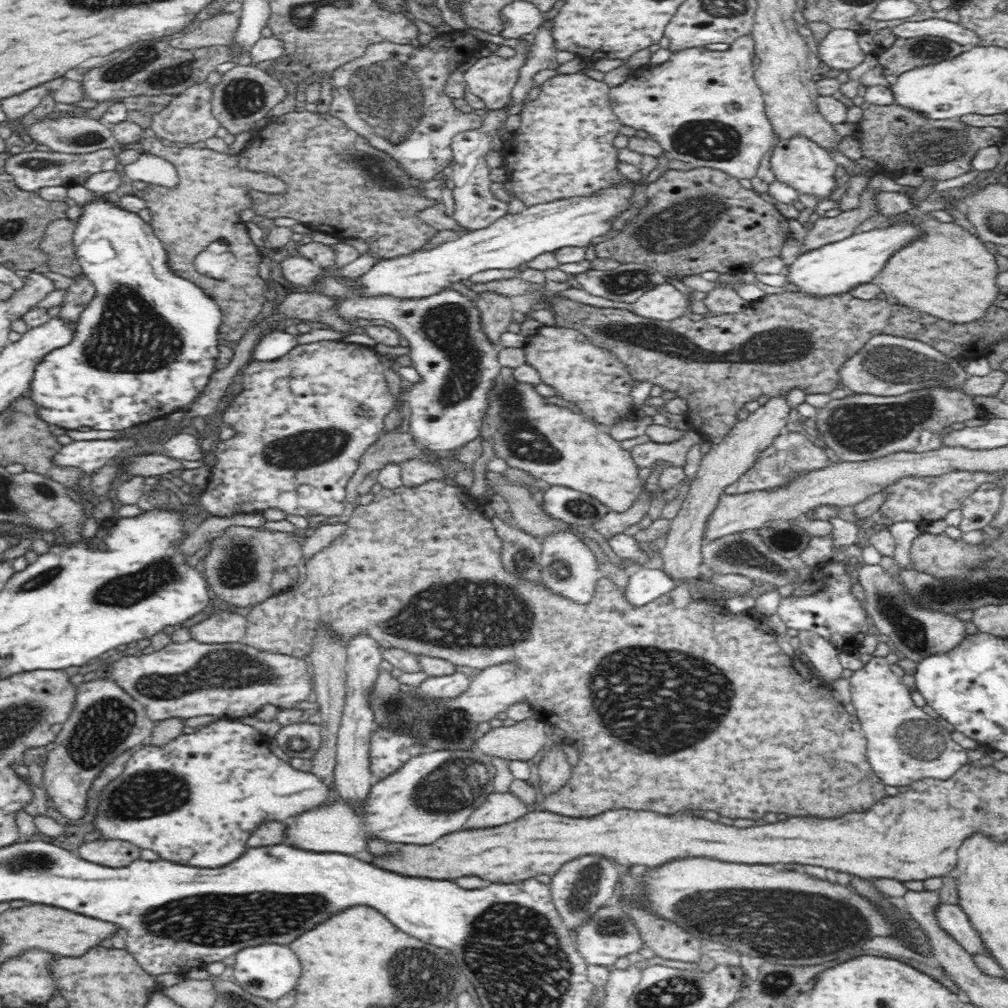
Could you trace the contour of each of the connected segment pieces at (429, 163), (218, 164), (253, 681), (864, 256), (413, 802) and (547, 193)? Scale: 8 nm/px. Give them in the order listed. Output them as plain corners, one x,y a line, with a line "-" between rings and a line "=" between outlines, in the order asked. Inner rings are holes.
462,31
430,36
430,40
411,40
409,43
382,40
380,43
368,45
361,57
338,65
332,74
332,90
344,88
354,98
360,118
366,120
374,128
374,134
378,136
378,138
372,136
374,142
370,140
370,134
363,136
373,148
382,150
384,142
388,142
389,156
392,158
392,144
402,144
402,168
412,177
428,182
438,172
448,172
454,160
454,151
451,147
454,136
464,131
479,129
483,125
483,116
460,111
454,107
452,99
444,94
444,84
449,80
450,74
456,72
458,68
466,68
466,64
470,64
471,55
474,55
473,52
480,46
482,46
480,40
=
145,135
140,142
144,153
160,156
172,162
178,171
179,183
174,188
152,185
147,190
141,190
137,195
145,200
146,207
152,213
149,223
166,249
167,266
178,276
197,284
216,301
219,307
230,306
230,302
236,300
250,300
250,306
254,306
250,308
250,312
256,318
256,314
260,312
260,304
266,300
262,292
263,280
258,276
258,264
262,256
240,217
240,210
245,208
248,210
250,207
250,191
278,194
278,192
286,192
286,183
266,173
238,168
237,155
214,152
202,146
178,148
166,144
164,140
158,140
157,136
-
217,240
227,243
229,251
237,260
234,268
236,274
228,273
224,282
216,282
216,279
201,275
193,265
196,256
211,242
-
228,288
232,292
226,296
=
190,639
170,643
160,651
147,650
144,656
126,656
120,662
110,664
111,679
145,707
146,714
155,722
166,719
184,721
194,716
214,716
216,719
235,719
253,716
264,704
278,708
294,708
298,702
313,695
312,674
308,674
308,662
304,658
266,652
252,645
240,643
202,644
=
898,223
890,228
855,232
845,239
808,250
797,256
784,270
785,282
792,290
806,296
826,298
840,293
850,293
856,286
870,282
884,268
884,264
894,252
921,235
922,229
917,224
=
474,748
474,752
469,750
438,750
434,752
422,753
420,756
410,757
410,760
403,764
397,771
394,771
390,776
384,777
382,780
374,780
374,784
369,790
369,795
365,800
366,812
354,811
353,804
348,804
345,800
338,798
334,800
332,806
316,806
314,810
311,808
307,811
300,812
296,815
296,824
290,824
288,826
288,838
290,838
290,844
292,847
302,848
302,850
314,850
314,852
336,852
344,855
362,856
362,850
367,850
367,840
370,840
370,836
376,836
379,840
384,840
387,843
392,844
416,844
416,845
430,845
434,842
438,842
438,838
446,836
446,834
452,834
452,832
462,831
465,827
465,820
474,812
475,808
478,808
490,793
494,793
494,777
496,776
496,768
492,764
492,756
488,754
482,754
478,748
=
580,72
558,73
540,85
538,98
524,102
520,112
520,127
512,132
501,152
502,164
509,174
507,185
526,207
566,197
587,197
602,188
621,184
624,175
618,170
621,161
619,149
614,146
614,138
620,134
624,124
619,122
611,107
610,89
603,80
592,79

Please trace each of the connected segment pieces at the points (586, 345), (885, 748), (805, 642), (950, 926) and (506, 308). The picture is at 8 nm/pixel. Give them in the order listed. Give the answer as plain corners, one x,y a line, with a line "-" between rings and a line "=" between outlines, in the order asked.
544,325
535,334
527,336
523,350
526,363
537,368
541,382
552,387
556,396
578,406
584,418
608,429
636,418
631,393
640,381
630,376
627,366
610,349
596,347
582,332
=
873,656
860,670
854,671
849,681
852,703
856,708
863,736
867,739
867,760
882,783
899,787
910,786
922,779
948,780
959,768
970,763
967,749
952,738
952,732
914,703
910,695
912,691
902,683
902,678
890,669
886,657
=
799,632
800,651
807,654
809,662
820,672
821,680
831,685
834,681
843,678
845,669
838,660
839,650
814,632
=
936,904
934,917
936,922
941,924
942,929
956,939
971,955
986,953
980,935
974,930
968,915
959,904
=
487,290
475,295
474,301
481,312
481,330
490,343
500,346
501,334
508,332
508,326
514,321
510,297

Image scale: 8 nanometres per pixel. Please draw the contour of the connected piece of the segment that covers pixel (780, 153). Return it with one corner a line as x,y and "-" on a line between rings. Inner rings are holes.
798,135
792,138
779,139
770,156
770,170
778,181
796,189
799,194
826,196
840,183
834,179
837,164
832,160
829,150
821,148
812,140

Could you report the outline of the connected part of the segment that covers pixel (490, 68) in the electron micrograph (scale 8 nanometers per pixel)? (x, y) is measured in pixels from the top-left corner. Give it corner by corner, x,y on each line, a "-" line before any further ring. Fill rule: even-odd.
516,53
513,57
493,54
481,58
464,73
467,89
484,101
487,111
510,108
513,99
511,92
524,63
524,53

